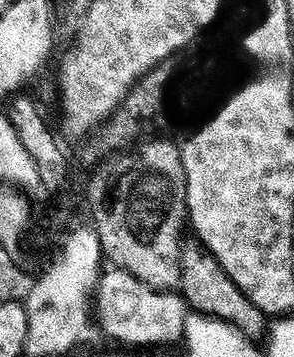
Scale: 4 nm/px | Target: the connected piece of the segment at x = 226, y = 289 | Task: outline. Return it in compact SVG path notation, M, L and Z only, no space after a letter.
M184 240L177 289L194 312L201 313L204 317L216 317L222 321L228 321L230 325L237 327L237 331L241 331L249 338L262 338L269 328L267 314L261 312L242 293L237 283L229 279L229 275L225 275L218 259L205 246L199 244L198 240Z

